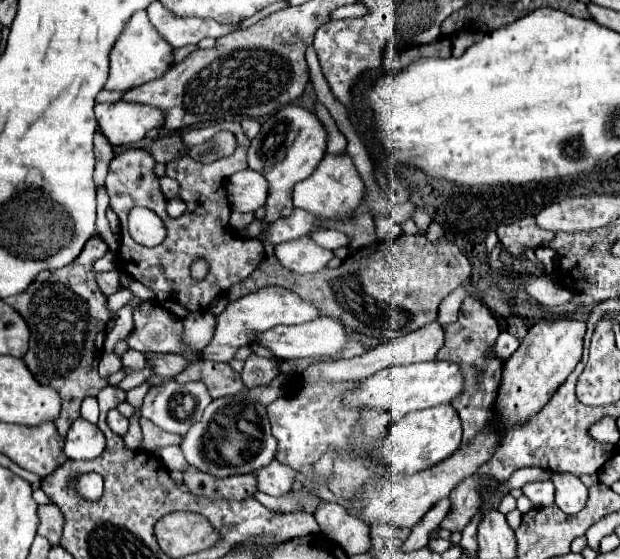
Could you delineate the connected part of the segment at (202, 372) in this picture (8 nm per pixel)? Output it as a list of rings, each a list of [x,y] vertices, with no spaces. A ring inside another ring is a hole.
[[[200,360],[200,362],[190,362],[186,364],[184,372],[174,376],[176,382],[190,382],[190,380],[200,380],[208,386],[212,398],[222,398],[222,396],[232,396],[242,392],[244,384],[240,380],[240,374],[232,370],[230,364],[226,362],[210,362],[210,360]]]

